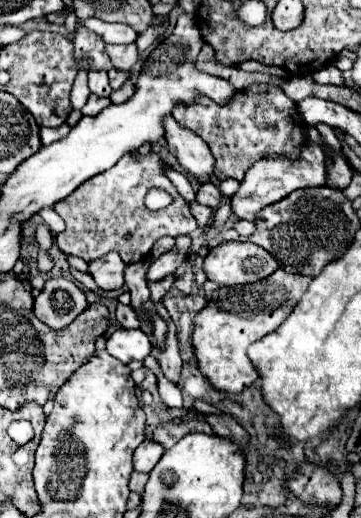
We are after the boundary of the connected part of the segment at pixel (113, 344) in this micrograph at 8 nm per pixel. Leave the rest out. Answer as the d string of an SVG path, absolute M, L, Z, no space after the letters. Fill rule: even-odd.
M139 328L135 330L117 330L109 336L107 340L107 352L121 360L123 364L129 364L133 360L145 360L151 352L151 340L147 338L147 334Z

